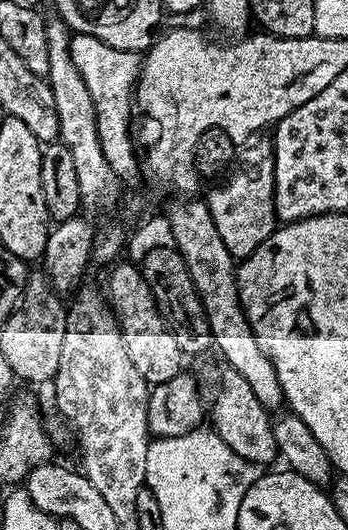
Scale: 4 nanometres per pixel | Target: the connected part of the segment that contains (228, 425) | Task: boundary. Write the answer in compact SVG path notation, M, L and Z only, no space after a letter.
M205 357L198 360L194 374L196 382L204 391L211 391L207 415L212 430L233 450L233 453L241 457L242 460L257 464L260 467L270 466L271 462L276 462L278 451L276 449L276 438L273 436L272 420L268 408L261 405L257 397L254 396L253 389L246 384L245 378L227 362L212 357Z

